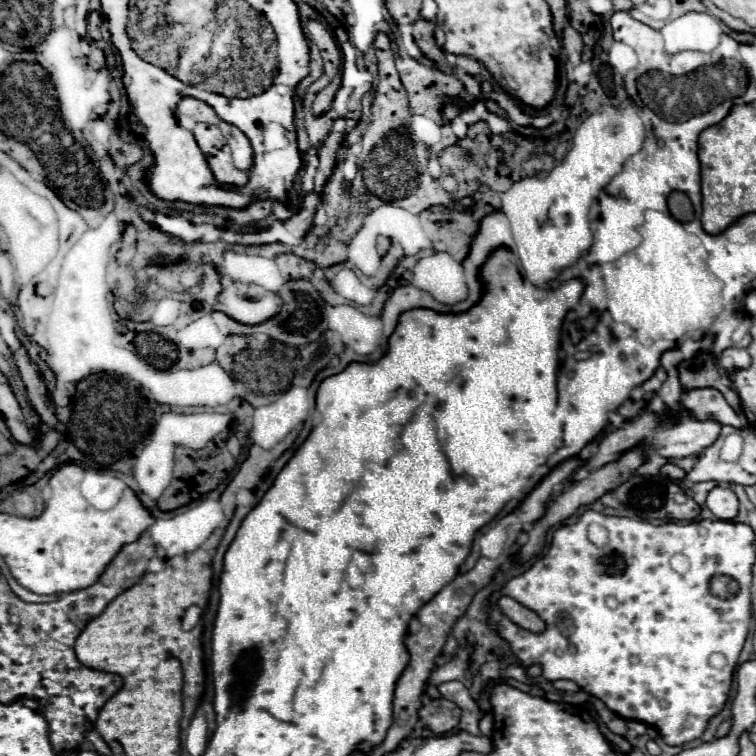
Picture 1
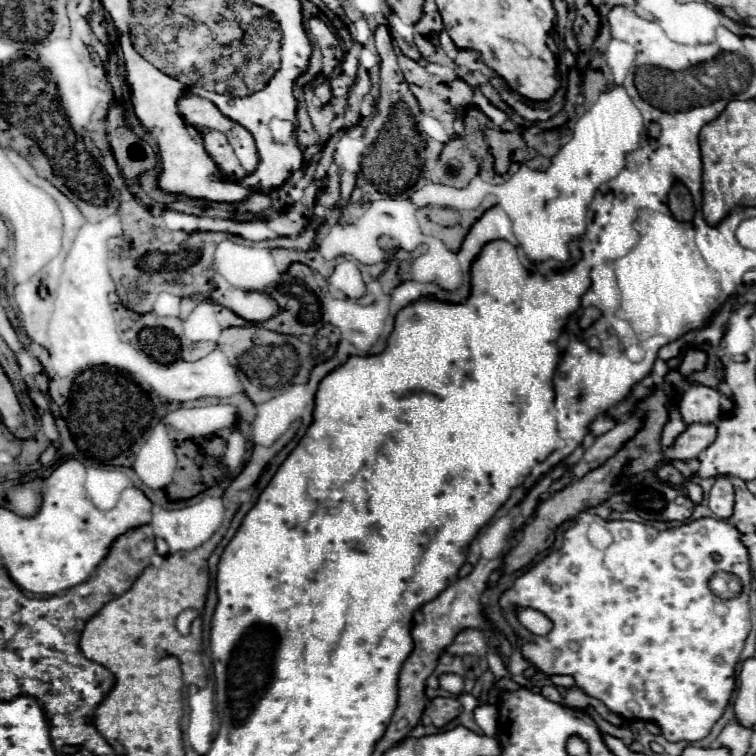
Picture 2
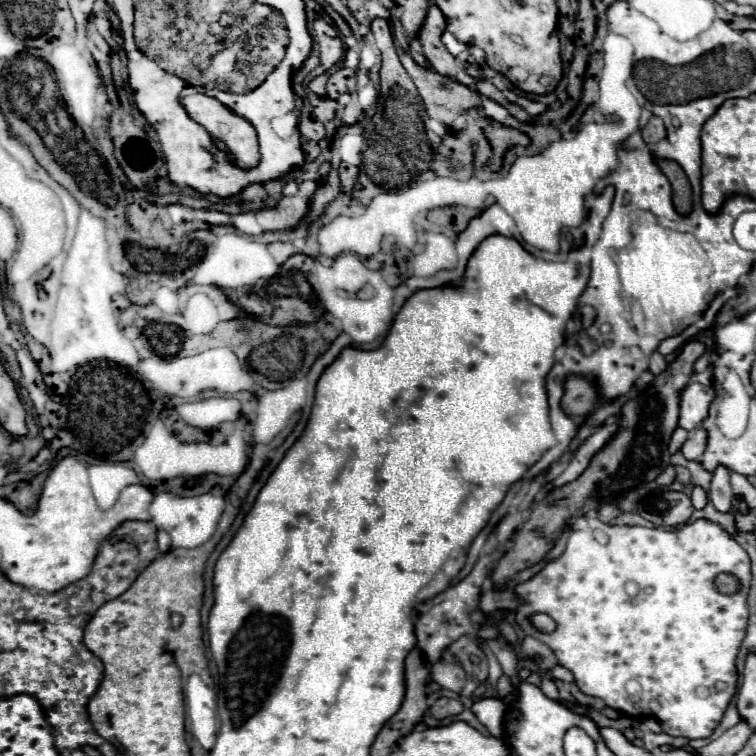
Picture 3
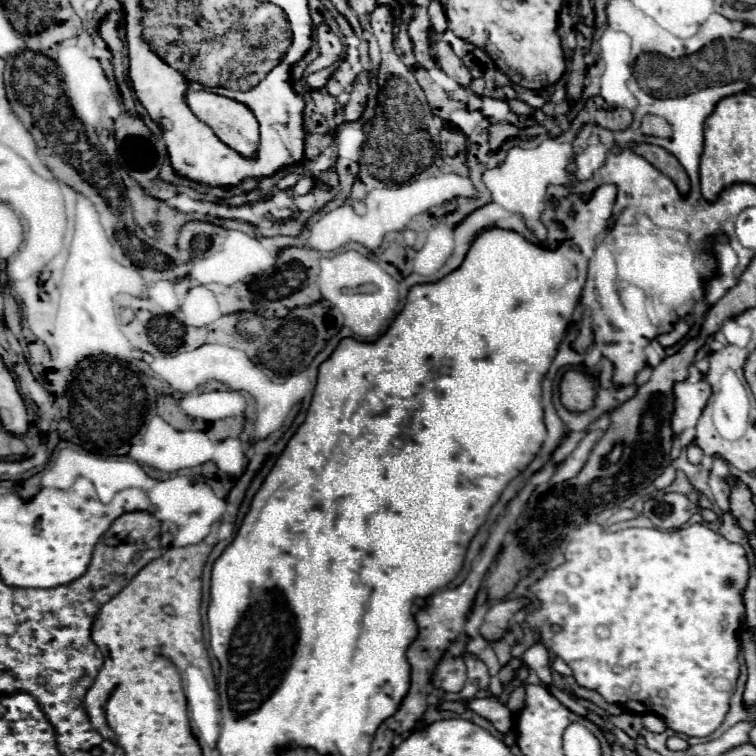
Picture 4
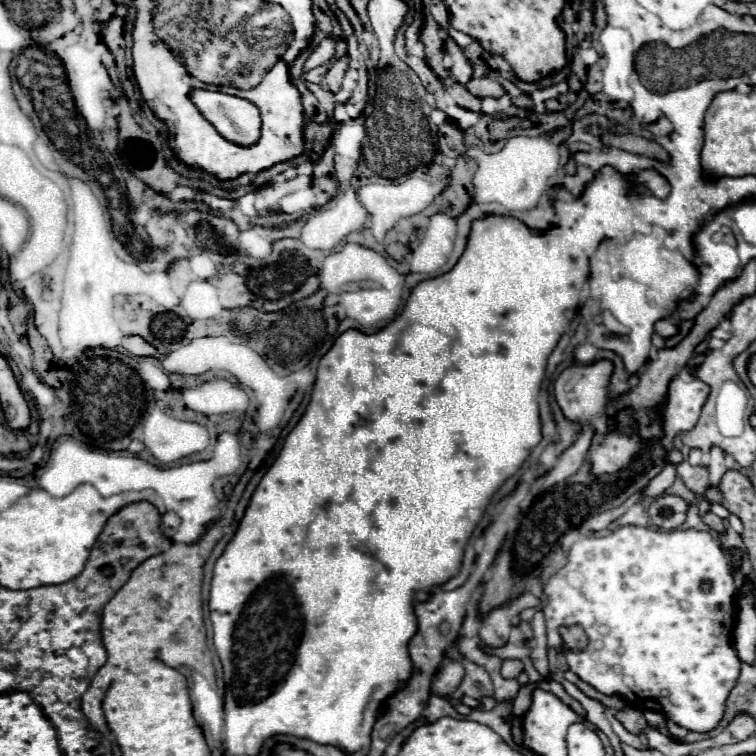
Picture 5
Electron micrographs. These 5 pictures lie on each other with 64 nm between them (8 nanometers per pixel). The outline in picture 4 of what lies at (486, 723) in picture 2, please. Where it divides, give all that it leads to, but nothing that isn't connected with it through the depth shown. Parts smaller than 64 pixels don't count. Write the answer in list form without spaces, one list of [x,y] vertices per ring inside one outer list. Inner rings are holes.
[[[494,696],[484,698],[484,700],[474,698],[474,700],[468,702],[468,706],[470,706],[478,716],[486,718],[488,722],[492,722],[498,732],[508,734],[508,730],[510,730],[510,726],[512,726],[512,712],[510,712],[498,698],[494,698]]]

